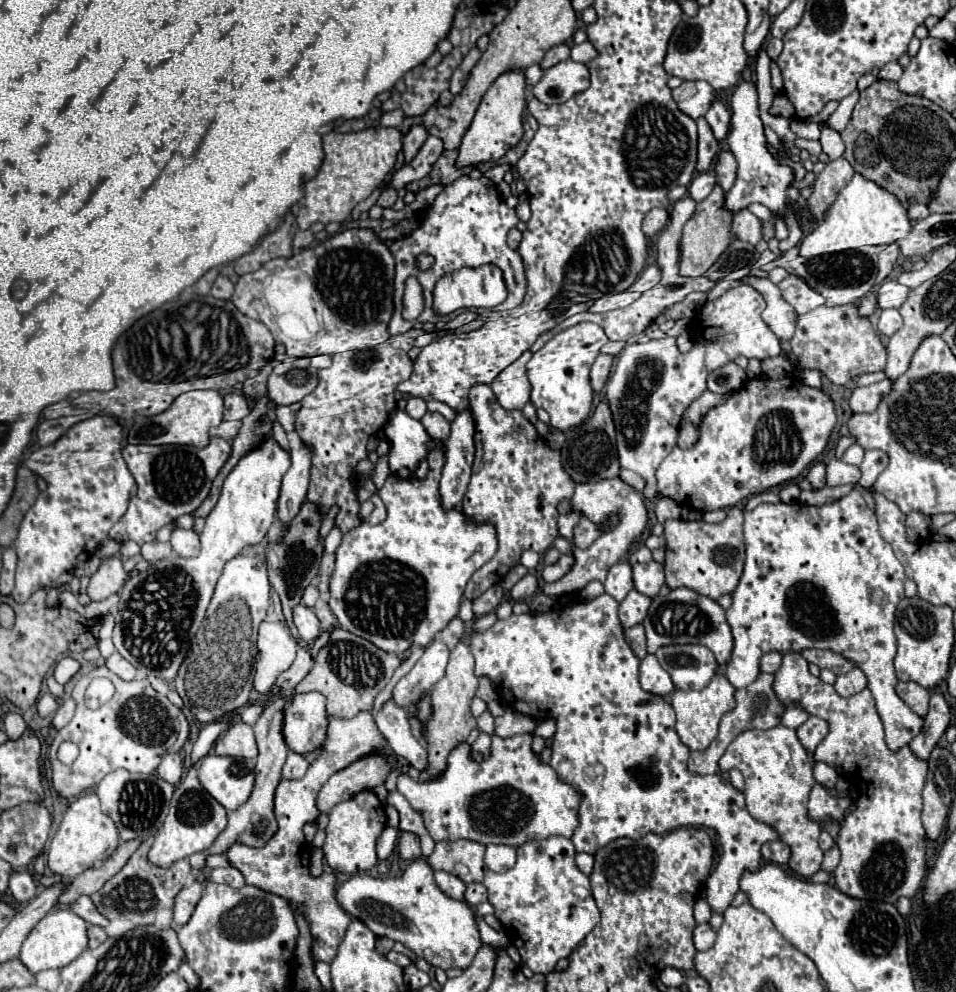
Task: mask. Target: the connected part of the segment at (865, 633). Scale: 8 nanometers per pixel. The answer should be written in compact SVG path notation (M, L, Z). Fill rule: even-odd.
M852 490L836 502L810 506L802 502L762 504L744 514L746 562L738 588L732 594L732 606L726 610L734 634L732 658L726 664L726 678L734 688L748 686L760 676L760 658L766 652L802 652L806 648L822 648L842 654L854 662L868 678L868 688L876 700L878 714L884 722L886 744L892 752L908 746L922 732L924 718L912 712L894 692L898 682L894 674L894 612L904 598L904 568L894 556L892 546L880 536L878 520L868 510L862 494Z

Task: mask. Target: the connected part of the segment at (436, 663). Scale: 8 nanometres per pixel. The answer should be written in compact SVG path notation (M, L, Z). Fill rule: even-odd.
M440 640L432 642L422 658L414 664L414 668L394 686L394 704L402 708L410 708L424 692L432 690L432 686L444 676L448 666L448 650Z

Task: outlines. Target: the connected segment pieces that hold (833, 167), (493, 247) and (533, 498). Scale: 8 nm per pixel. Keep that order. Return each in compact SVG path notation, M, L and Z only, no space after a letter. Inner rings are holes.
M838 158L834 162L828 162L826 168L814 180L812 194L810 194L808 202L806 202L808 212L816 220L820 220L824 216L824 212L832 206L834 198L838 196L838 192L850 182L852 176L854 176L854 168L850 166L848 160Z
M460 176L458 180L448 184L436 196L436 200L426 208L426 212L422 214L420 226L410 236L406 236L404 240L400 238L390 246L390 252L396 260L396 280L394 280L394 290L396 290L394 292L394 306L396 306L396 310L394 310L394 316L390 320L388 332L394 336L394 334L404 334L408 328L412 328L410 324L398 324L398 304L402 302L404 284L410 276L418 278L418 282L424 288L426 308L420 314L420 318L416 320L418 324L420 322L436 324L439 321L450 321L468 310L459 309L448 315L438 315L432 308L432 292L434 292L434 287L436 282L440 280L440 276L444 276L446 272L454 272L460 268L478 268L482 264L494 264L494 266L502 268L503 279L506 290L508 290L508 298L493 309L504 311L517 307L526 295L527 280L520 254L516 250L508 248L508 244L506 244L506 234L516 224L518 224L516 212L506 206L496 184L492 180L488 180L486 176L482 176L478 180L472 180L470 176ZM420 252L428 252L434 256L434 266L426 272L420 272L414 266L414 258Z
M478 384L470 390L470 412L476 424L474 440L482 446L482 460L472 474L468 492L462 500L462 512L470 522L492 524L498 538L494 558L486 562L486 568L476 570L466 586L464 598L474 602L520 562L524 550L544 554L552 546L558 536L554 502L562 500L562 488L568 488L570 476L562 470L558 450L544 444L520 410L504 410L490 386Z

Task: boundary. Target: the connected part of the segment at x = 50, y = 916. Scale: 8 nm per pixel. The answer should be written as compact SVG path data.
M58 908L48 912L28 934L28 938L22 944L20 960L30 968L32 972L42 972L50 968L64 968L72 964L84 950L88 948L88 924L76 916L70 908Z

